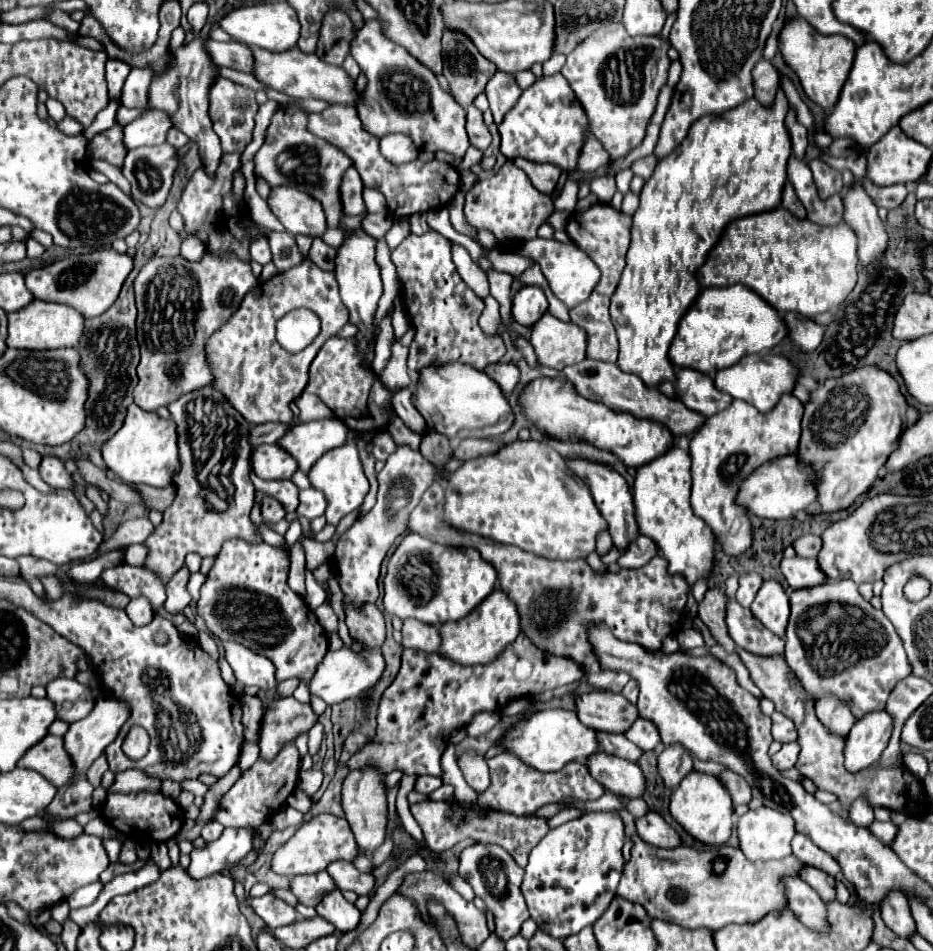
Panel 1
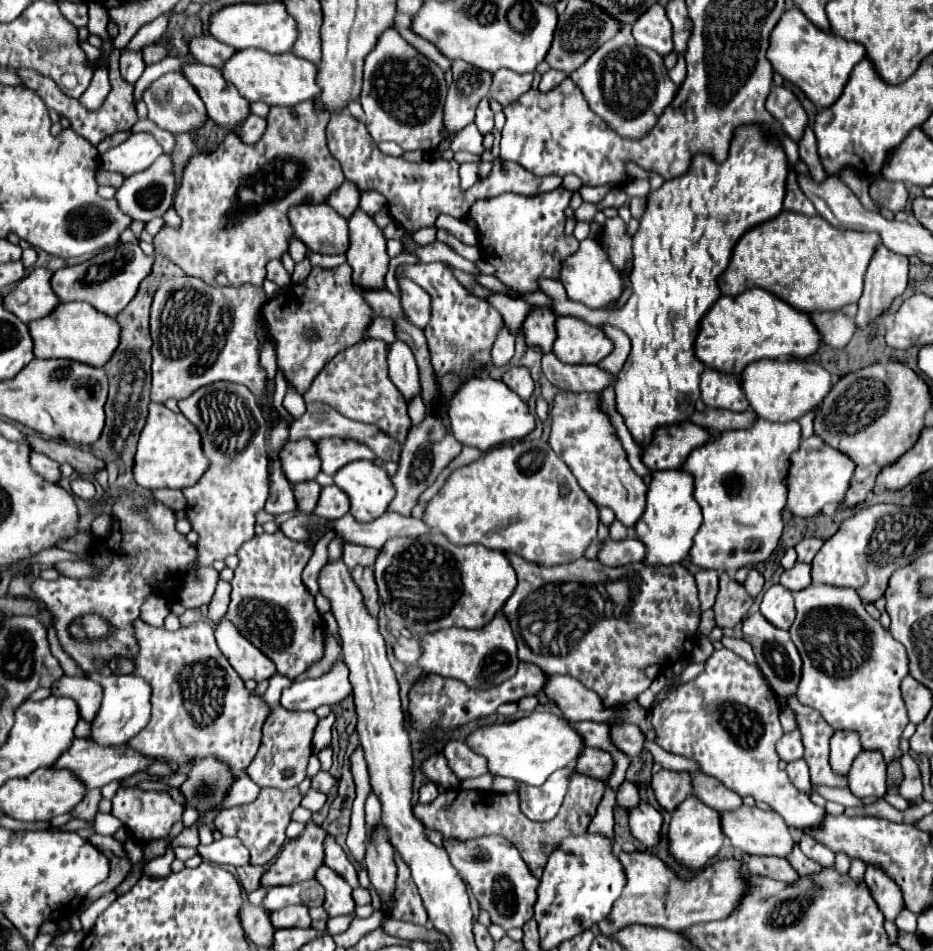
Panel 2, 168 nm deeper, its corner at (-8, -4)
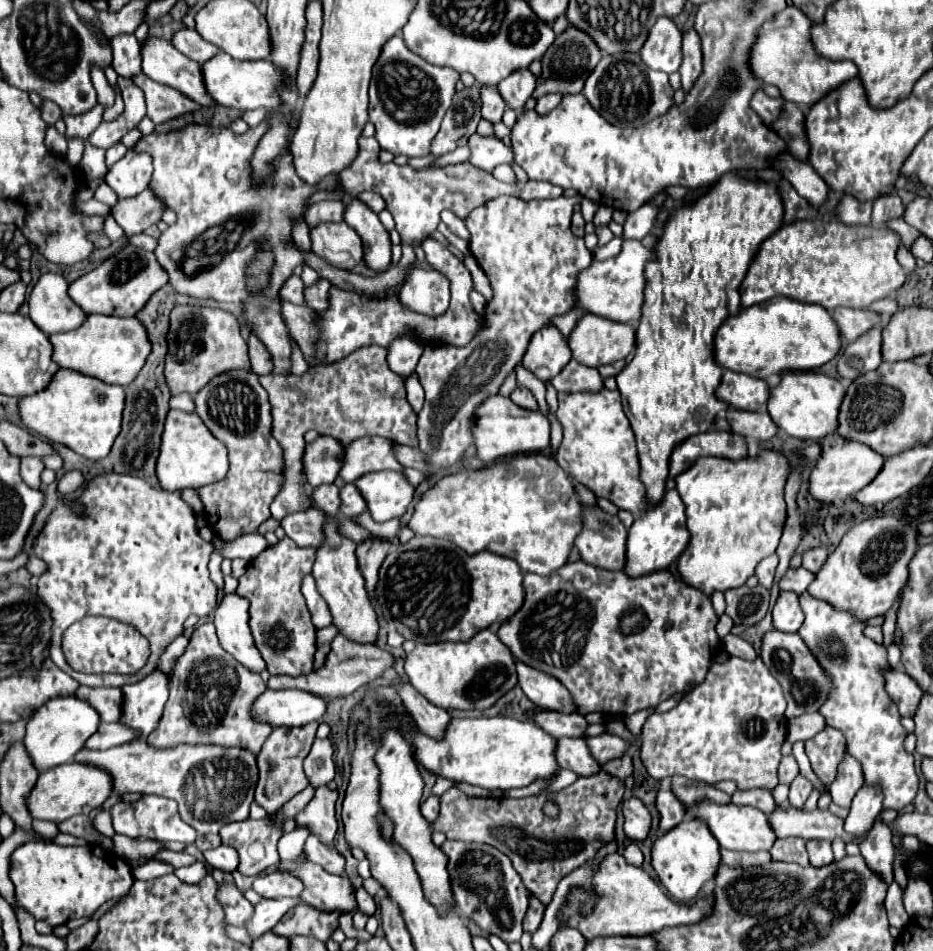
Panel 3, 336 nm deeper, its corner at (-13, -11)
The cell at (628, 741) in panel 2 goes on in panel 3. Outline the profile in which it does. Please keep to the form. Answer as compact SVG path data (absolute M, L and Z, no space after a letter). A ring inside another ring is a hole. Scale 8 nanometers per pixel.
M603 733L603 735L597 735L597 737L589 737L587 739L587 747L593 755L593 759L603 765L615 757L621 757L621 753L625 753L629 749L629 743L617 735L609 735L609 733Z

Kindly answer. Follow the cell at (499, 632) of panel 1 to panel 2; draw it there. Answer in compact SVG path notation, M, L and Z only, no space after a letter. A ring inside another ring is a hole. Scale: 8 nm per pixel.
M498 612L492 622L488 622L482 630L462 630L462 628L446 628L436 630L422 636L422 658L418 666L422 672L434 672L440 676L450 676L466 682L470 688L490 688L498 686L506 678L512 678L518 668L518 648L516 638L510 628L508 618Z

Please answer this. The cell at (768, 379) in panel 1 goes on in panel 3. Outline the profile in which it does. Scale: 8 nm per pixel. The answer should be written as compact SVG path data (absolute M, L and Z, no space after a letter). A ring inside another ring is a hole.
M785 373L781 375L781 383L771 389L771 401L767 409L777 427L787 431L791 437L817 441L837 431L839 427L837 415L843 397L845 387L833 377L819 373Z

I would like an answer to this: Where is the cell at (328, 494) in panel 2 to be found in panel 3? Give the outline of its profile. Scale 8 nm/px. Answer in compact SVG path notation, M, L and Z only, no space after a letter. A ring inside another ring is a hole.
M347 483L341 489L341 515L343 517L357 517L363 511L367 511L367 503L363 499L363 495L359 493L359 489L353 483Z

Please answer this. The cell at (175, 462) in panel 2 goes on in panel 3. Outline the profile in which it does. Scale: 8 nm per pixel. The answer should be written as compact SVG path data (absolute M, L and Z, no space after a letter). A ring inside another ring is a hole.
M171 409L165 421L161 455L157 461L157 477L163 489L181 491L187 487L199 489L203 485L215 483L227 475L229 461L225 445L207 429L197 413L185 413L179 409Z

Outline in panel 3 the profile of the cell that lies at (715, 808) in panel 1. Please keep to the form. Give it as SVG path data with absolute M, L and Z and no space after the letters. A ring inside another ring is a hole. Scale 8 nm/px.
M683 821L675 829L661 835L651 847L651 867L655 869L659 883L667 889L673 901L681 903L697 897L703 883L715 877L719 863L719 845L703 821Z

